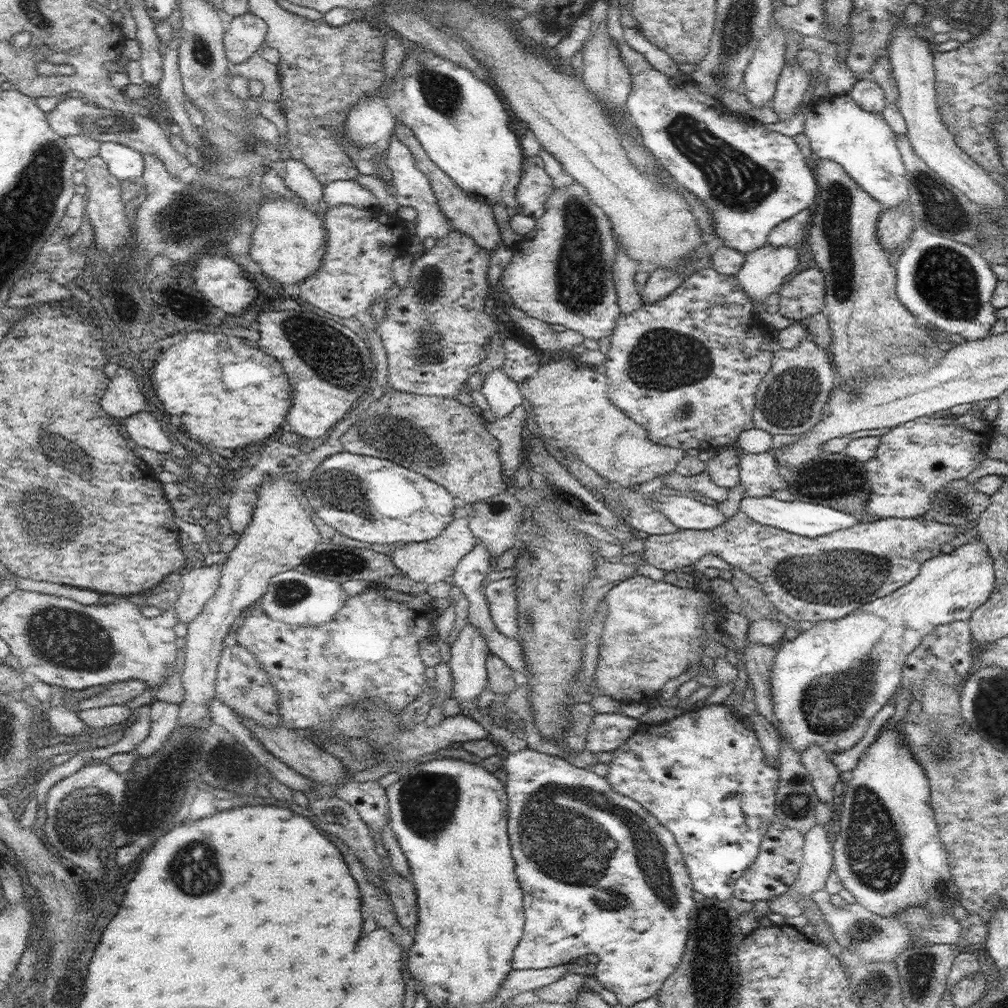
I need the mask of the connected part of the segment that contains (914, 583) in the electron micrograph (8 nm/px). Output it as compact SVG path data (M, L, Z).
M979 538L963 542L962 546L957 549L946 549L940 557L926 560L919 571L919 574L911 580L909 584L898 588L888 596L878 598L868 604L864 604L861 608L853 610L850 614L839 620L820 621L814 623L814 626L807 631L801 631L798 636L792 640L783 640L780 648L777 650L775 662L771 669L770 684L772 687L772 701L774 701L774 715L778 718L778 727L780 727L779 736L790 741L790 747L794 747L794 751L802 756L802 751L806 751L806 747L810 745L820 745L829 755L844 752L856 745L864 736L871 720L876 712L884 708L890 700L895 696L895 689L901 685L903 680L902 672L905 668L906 658L919 645L922 637L930 634L938 625L948 624L954 621L969 621L972 613L976 608L985 604L990 594L995 588L995 569L993 566L990 552Z

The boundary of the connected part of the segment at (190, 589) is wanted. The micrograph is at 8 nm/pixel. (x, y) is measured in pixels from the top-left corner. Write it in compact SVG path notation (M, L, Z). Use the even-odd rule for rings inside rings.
M222 563L192 569L181 576L178 595L174 603L178 622L192 622L204 605L216 593L220 582Z

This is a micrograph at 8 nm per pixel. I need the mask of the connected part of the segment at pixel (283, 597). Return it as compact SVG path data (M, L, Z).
M297 569L281 572L270 579L267 592L260 601L262 609L266 611L271 619L284 621L286 624L300 625L313 628L322 625L332 619L338 611L342 610L344 603L349 598L340 587L334 582L334 592L332 592L332 579L320 578L320 576L304 576Z

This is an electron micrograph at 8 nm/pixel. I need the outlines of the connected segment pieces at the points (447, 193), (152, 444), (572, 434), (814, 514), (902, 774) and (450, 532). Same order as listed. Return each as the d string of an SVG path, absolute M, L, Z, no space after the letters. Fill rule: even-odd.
M398 124L395 129L395 135L400 138L410 148L410 154L416 158L416 166L420 168L428 178L432 191L436 196L437 203L440 205L444 214L449 218L452 227L455 230L460 230L462 234L470 236L476 244L486 250L495 250L496 246L500 244L500 231L496 218L493 215L492 206L487 205L478 199L472 198L466 192L463 192L462 188L458 187L458 184L454 183L454 180L450 179L438 165L430 160L427 152L423 149L420 141L416 138L414 132L405 125Z
M142 411L129 416L122 423L123 432L132 439L136 445L145 446L161 452L166 456L172 454L172 440L160 427L154 414Z
M575 359L552 360L551 363L540 366L523 383L519 383L519 389L523 398L527 398L531 403L534 410L534 421L549 449L556 454L558 450L568 449L570 454L576 455L600 476L612 480L614 484L620 484L621 490L630 490L657 476L668 475L674 471L678 462L687 456L683 449L662 446L650 440L646 428L614 406L608 396L608 376L604 371L600 372L599 368L590 368Z
M762 496L760 498L743 498L740 501L739 510L746 513L752 520L759 524L770 526L809 538L817 538L837 531L847 530L857 526L859 523L856 517L850 516L846 512L834 510L830 506L822 504L812 504L812 502L782 501L772 496Z
M884 726L884 729L885 727L886 730L884 731L882 727L875 742L864 750L864 754L860 756L858 765L852 770L852 779L844 784L842 793L844 801L841 803L842 810L840 810L839 827L835 830L836 835L832 835L833 868L838 873L843 887L852 893L856 902L866 907L875 915L894 918L894 916L900 916L900 914L908 910L908 908L920 906L920 908L926 908L926 912L928 912L932 918L934 918L934 916L948 916L948 914L953 914L954 912L954 902L959 898L959 892L956 883L954 883L954 879L952 879L952 873L950 872L948 851L946 851L946 847L940 838L934 812L932 812L932 808L930 808L930 782L928 776L926 776L926 772L924 772L924 768L918 764L918 760L914 760L914 756L912 756L912 752L910 752L910 748L906 746L904 736L902 736L902 732L898 730L898 726L890 726L890 728Z
M461 502L454 509L454 518L445 530L433 540L399 544L390 555L391 562L407 577L423 584L432 585L440 580L449 580L455 574L460 560L475 546L476 538L469 528L471 504Z

